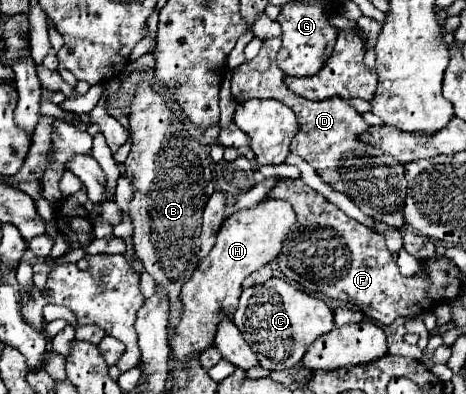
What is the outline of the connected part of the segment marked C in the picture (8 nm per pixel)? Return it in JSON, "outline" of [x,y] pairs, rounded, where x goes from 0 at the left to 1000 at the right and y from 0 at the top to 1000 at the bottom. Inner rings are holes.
{"outline":[[[582,703],[573,718],[521,734],[500,815],[521,845],[521,860],[547,891],[556,931],[577,942],[612,942],[650,911],[659,881],[685,850],[715,835],[715,789],[697,774],[697,764],[659,749],[633,723],[607,713],[607,703]]]}

